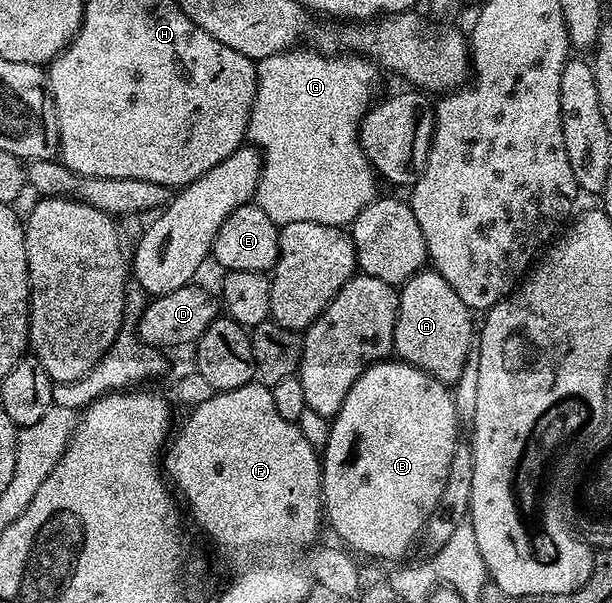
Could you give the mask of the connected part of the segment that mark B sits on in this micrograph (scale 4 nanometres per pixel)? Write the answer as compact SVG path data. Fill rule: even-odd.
M401 360L374 362L358 377L356 384L352 384L352 388L348 388L348 396L344 396L344 404L340 404L340 412L334 414L329 426L330 431L326 434L326 451L323 449L320 454L322 464L322 505L324 507L325 521L327 518L330 521L331 528L338 533L339 540L337 539L337 541L343 547L353 551L355 555L367 554L370 558L404 557L409 552L410 545L417 538L420 538L420 535L425 531L428 516L436 508L436 504L440 500L440 492L444 492L453 450L460 439L460 433L458 433L460 421L454 407L453 393L448 389L447 383L436 380L430 374L425 374L420 368L409 366L407 362Z

